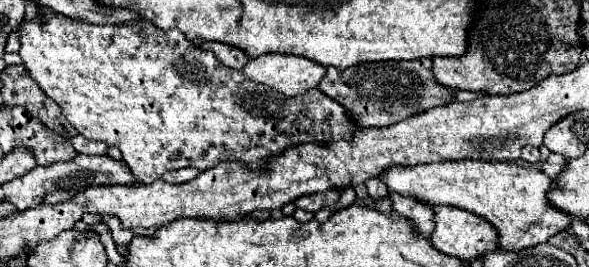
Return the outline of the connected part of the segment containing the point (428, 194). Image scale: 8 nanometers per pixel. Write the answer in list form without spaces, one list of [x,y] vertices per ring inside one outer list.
[[[444,161],[428,165],[392,165],[378,175],[378,179],[392,193],[412,197],[428,205],[452,205],[482,215],[498,231],[500,251],[522,251],[546,243],[552,235],[570,225],[570,217],[558,213],[546,203],[546,191],[552,179],[538,169],[524,169],[516,163],[490,163],[490,161]]]

